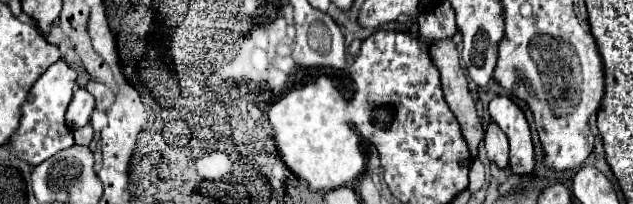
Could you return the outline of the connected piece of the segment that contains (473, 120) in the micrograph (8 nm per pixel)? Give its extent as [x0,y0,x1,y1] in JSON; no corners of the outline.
[430,39,484,157]

